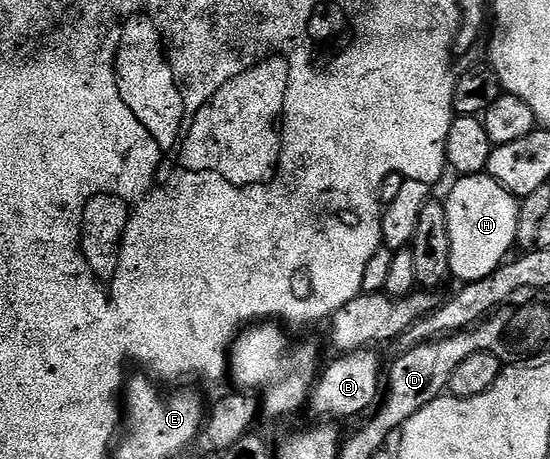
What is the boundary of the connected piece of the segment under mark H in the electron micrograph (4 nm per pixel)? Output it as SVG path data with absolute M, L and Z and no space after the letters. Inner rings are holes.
M483 173L463 175L444 199L448 213L448 237L452 237L451 276L463 284L479 283L503 266L506 254L515 250L519 200L509 195L495 179Z

